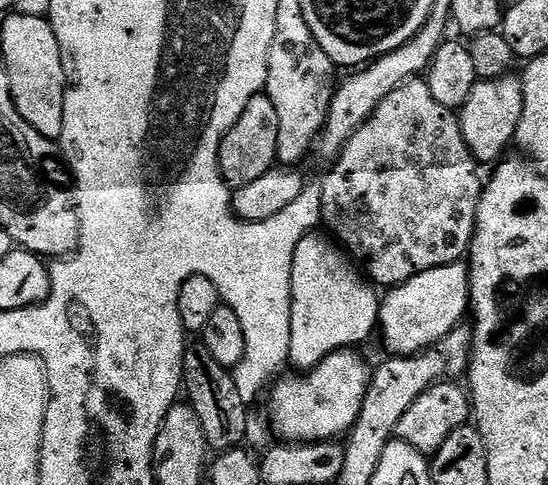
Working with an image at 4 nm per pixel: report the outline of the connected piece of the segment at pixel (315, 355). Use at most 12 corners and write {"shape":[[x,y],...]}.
{"shape":[[314,230],[291,266],[289,364],[361,346],[378,289]]}

